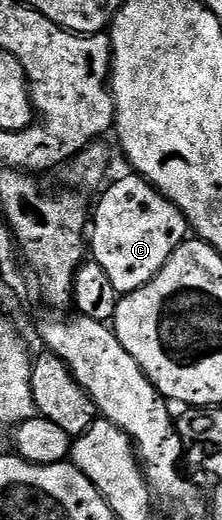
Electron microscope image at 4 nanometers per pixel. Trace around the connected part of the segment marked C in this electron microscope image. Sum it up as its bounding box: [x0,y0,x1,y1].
[89,174,189,296]

